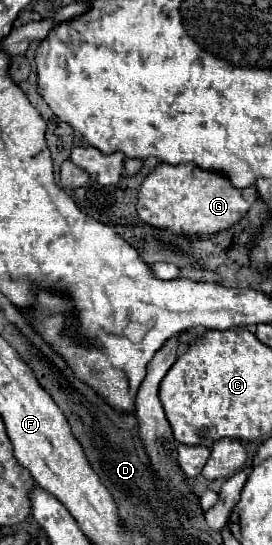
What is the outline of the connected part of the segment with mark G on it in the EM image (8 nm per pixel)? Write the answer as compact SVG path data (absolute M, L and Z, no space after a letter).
M158 164L146 176L138 196L138 216L154 228L168 228L182 234L214 234L238 222L248 208L256 202L256 188L234 188L220 172L202 170L196 164Z

